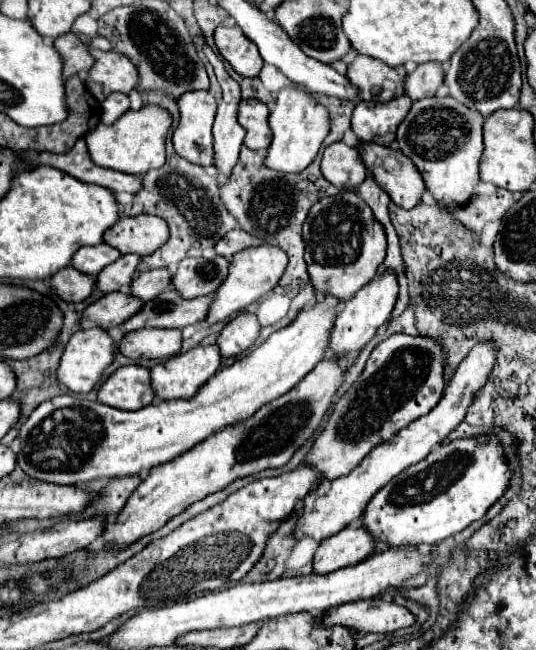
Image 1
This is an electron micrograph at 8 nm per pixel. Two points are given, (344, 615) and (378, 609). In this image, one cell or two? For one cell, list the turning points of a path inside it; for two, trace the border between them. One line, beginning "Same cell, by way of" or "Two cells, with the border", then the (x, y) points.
Same cell, by way of (375, 612)

